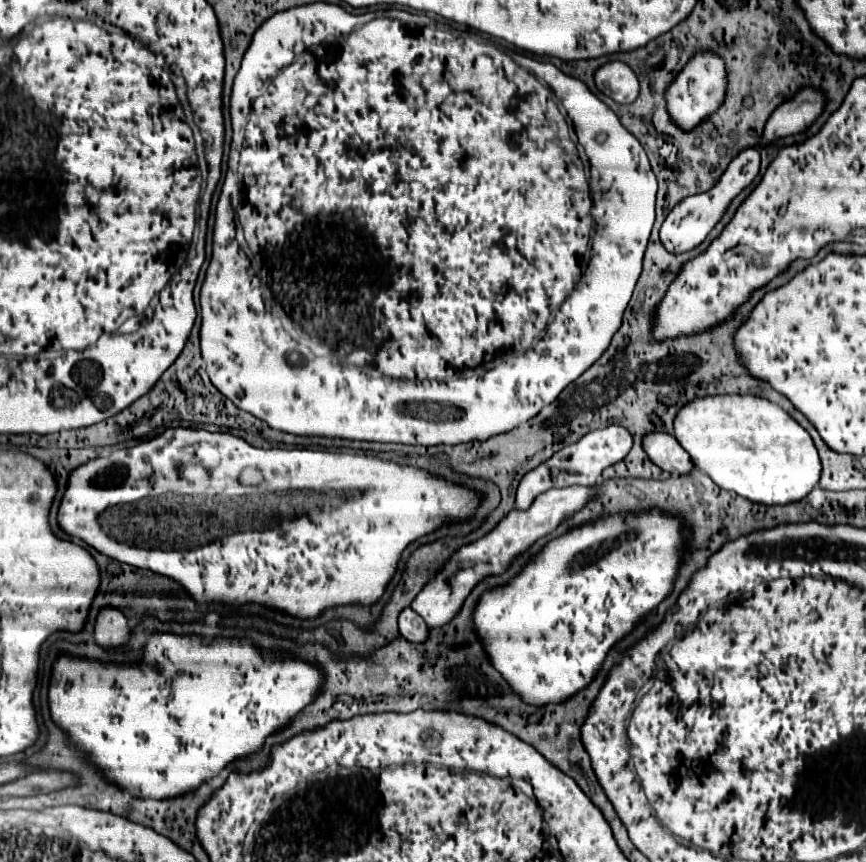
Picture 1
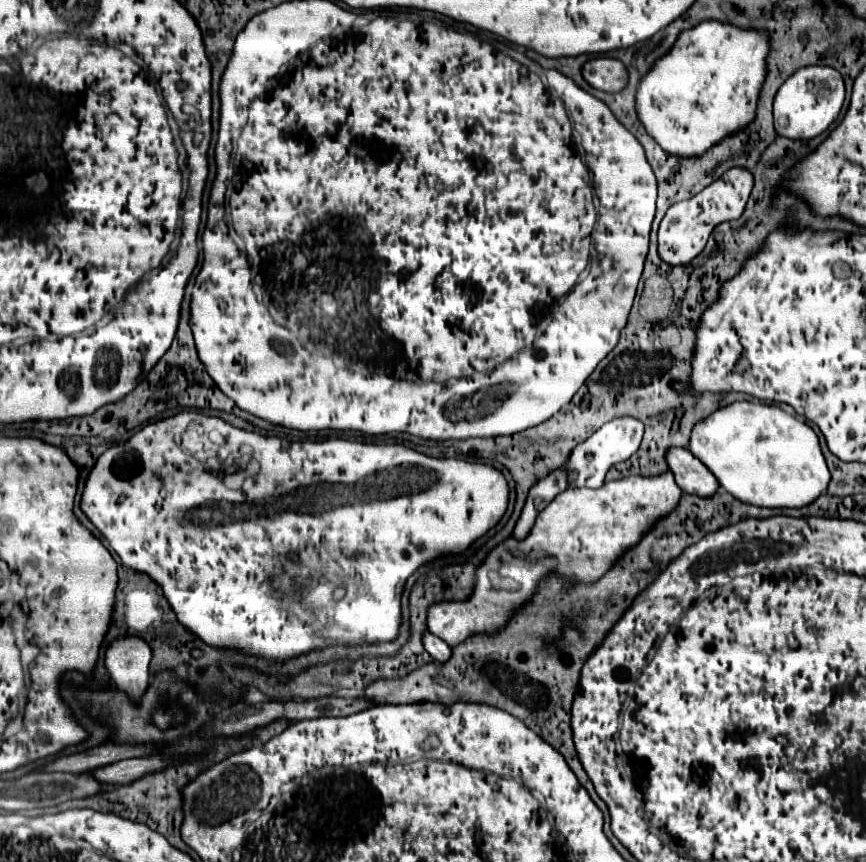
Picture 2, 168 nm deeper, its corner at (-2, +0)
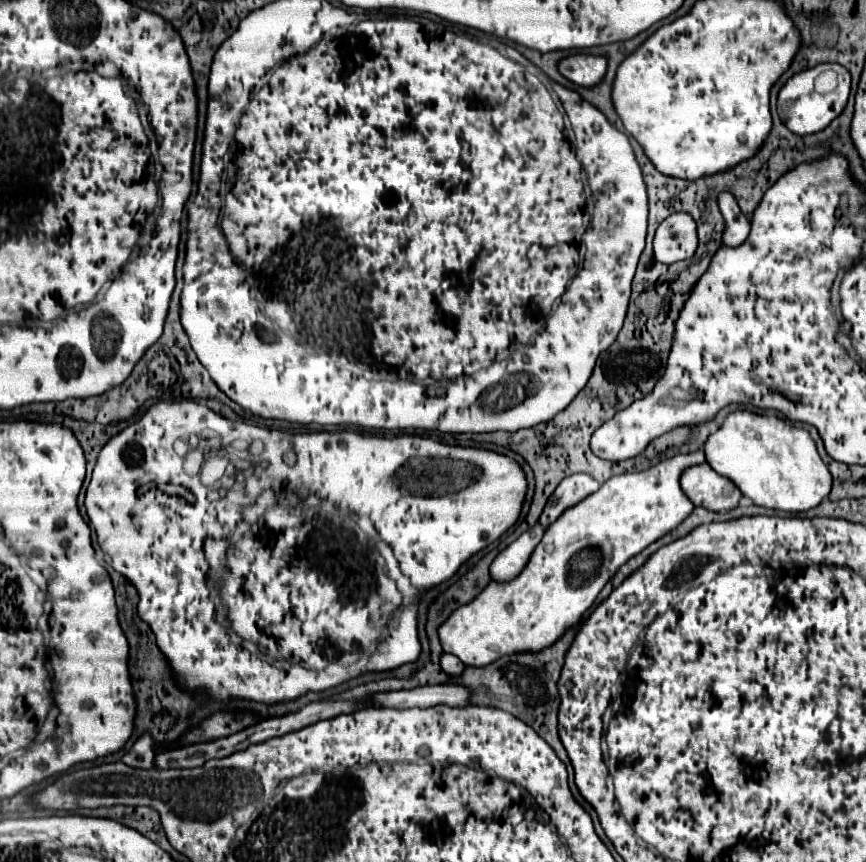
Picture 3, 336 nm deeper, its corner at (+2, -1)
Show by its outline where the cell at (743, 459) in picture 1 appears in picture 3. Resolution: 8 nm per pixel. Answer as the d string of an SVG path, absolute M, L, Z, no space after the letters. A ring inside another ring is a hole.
M752 410L730 412L724 424L708 436L702 450L708 466L726 476L756 506L804 512L818 506L832 486L832 474L822 462L810 432L778 416L756 414Z

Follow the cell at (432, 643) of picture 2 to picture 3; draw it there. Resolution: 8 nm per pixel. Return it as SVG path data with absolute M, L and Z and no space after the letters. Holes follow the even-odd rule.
M442 654L440 666L444 672L452 672L452 674L460 674L460 670L464 670L464 664L460 662L460 658L456 658L452 654Z

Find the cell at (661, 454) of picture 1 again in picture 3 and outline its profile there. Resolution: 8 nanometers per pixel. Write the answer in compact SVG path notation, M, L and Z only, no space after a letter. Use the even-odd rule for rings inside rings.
M706 462L686 468L680 476L680 486L694 506L702 506L712 512L732 510L732 506L738 506L742 496L736 492L732 482L726 482L726 478L716 474Z

